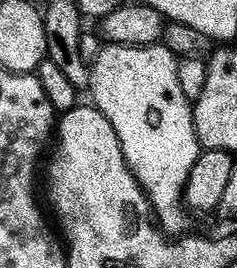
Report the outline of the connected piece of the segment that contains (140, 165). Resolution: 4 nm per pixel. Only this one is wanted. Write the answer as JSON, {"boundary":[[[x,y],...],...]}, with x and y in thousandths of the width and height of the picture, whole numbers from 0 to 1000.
{"boundary":[[[447,160],[384,239],[388,384],[443,429],[451,455],[468,455],[536,619],[561,638],[561,660],[591,679],[667,840],[713,873],[747,873],[776,854],[764,847],[781,836],[789,791],[764,757],[789,649],[806,649],[806,619],[823,619],[840,563],[814,478],[806,377],[776,358],[772,332],[755,321],[751,228],[730,190],[692,172],[557,179],[532,164]]]}

